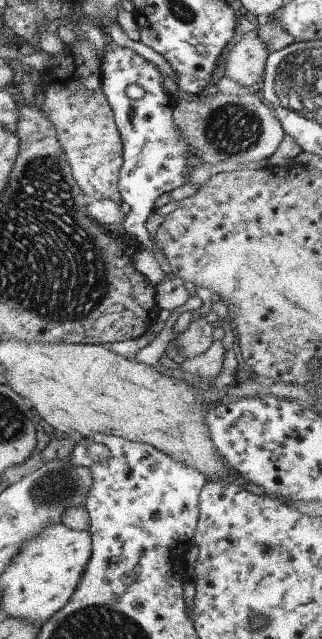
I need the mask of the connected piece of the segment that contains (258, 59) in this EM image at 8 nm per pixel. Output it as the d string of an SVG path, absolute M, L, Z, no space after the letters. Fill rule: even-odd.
M256 31L244 34L225 58L225 76L240 85L254 87L264 79L267 56L270 51Z

